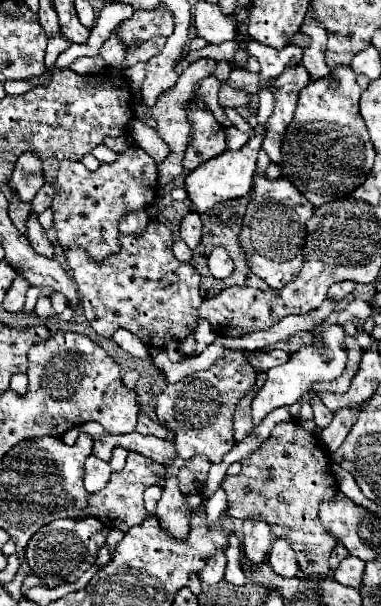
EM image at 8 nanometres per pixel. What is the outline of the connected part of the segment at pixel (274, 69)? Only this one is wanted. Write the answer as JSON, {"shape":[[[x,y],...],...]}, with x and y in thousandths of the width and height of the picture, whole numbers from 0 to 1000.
{"shape":[[[648,63],[648,86],[669,92],[685,106],[685,135],[696,135],[701,129],[727,129],[764,96],[795,99],[795,83],[785,83],[769,73],[748,76],[743,83],[722,83],[722,79],[690,76],[685,69],[669,69],[664,63]]]}

